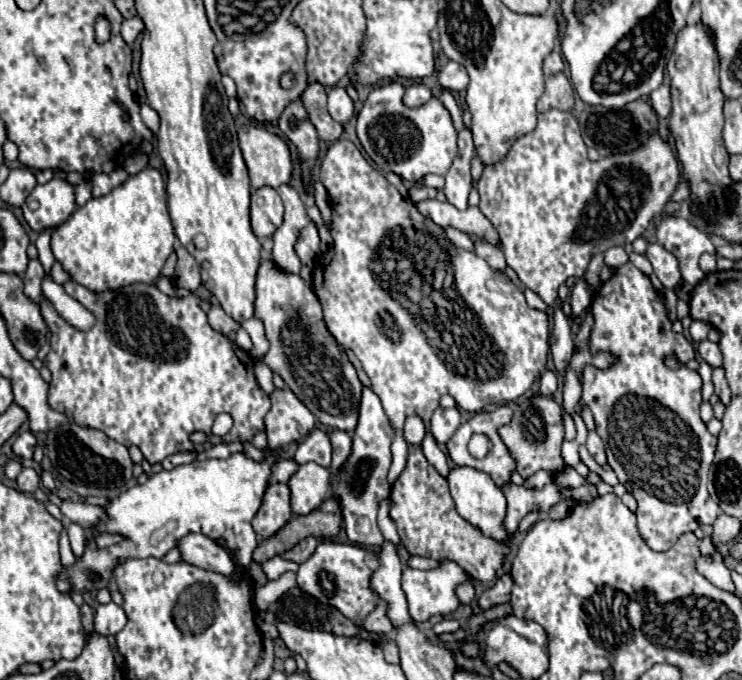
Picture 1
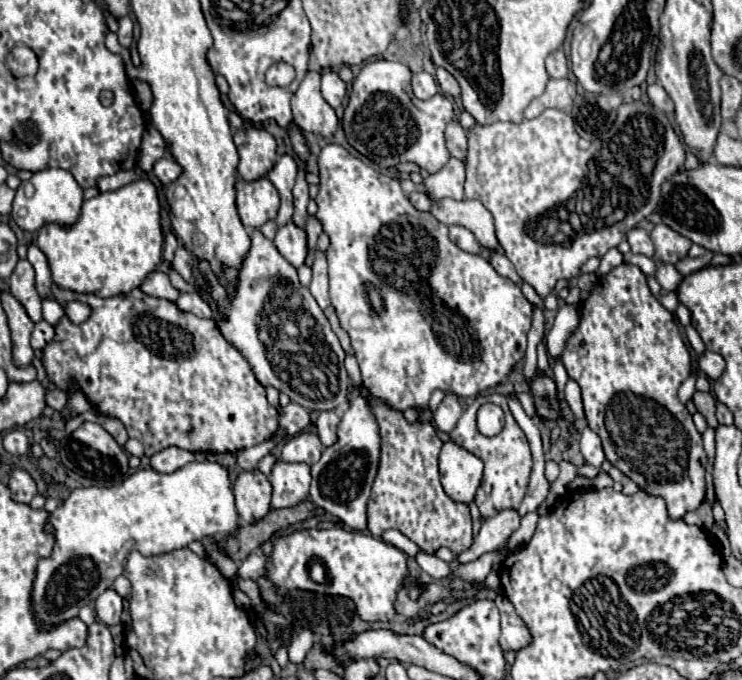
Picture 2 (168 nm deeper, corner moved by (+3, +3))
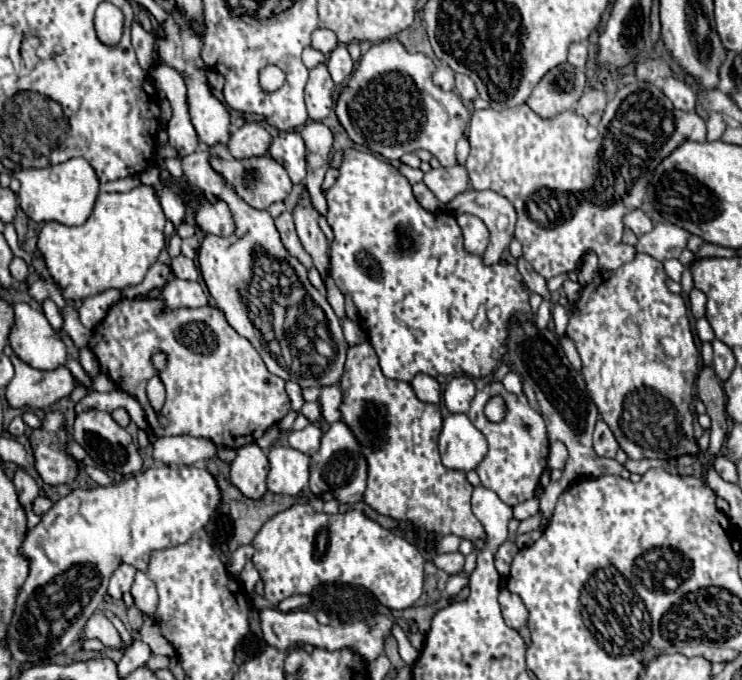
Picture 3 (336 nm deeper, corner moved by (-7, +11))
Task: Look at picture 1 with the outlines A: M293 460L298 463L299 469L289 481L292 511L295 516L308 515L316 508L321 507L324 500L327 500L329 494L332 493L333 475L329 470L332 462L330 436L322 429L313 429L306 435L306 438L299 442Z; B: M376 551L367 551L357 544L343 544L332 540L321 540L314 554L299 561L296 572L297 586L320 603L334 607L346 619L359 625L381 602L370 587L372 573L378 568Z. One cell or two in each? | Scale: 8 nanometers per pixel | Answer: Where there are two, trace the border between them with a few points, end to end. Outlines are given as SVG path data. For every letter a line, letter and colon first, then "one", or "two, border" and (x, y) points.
A: two, border (299, 465), (313, 461), (328, 469)
B: one

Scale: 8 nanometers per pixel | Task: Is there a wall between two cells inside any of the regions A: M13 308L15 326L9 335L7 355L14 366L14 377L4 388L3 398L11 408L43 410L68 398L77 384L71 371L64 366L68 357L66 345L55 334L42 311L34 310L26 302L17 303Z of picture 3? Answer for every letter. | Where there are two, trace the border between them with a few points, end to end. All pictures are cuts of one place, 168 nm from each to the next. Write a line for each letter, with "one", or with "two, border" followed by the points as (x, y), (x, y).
A: two, border (9, 351), (39, 369), (49, 370), (59, 365), (63, 366)

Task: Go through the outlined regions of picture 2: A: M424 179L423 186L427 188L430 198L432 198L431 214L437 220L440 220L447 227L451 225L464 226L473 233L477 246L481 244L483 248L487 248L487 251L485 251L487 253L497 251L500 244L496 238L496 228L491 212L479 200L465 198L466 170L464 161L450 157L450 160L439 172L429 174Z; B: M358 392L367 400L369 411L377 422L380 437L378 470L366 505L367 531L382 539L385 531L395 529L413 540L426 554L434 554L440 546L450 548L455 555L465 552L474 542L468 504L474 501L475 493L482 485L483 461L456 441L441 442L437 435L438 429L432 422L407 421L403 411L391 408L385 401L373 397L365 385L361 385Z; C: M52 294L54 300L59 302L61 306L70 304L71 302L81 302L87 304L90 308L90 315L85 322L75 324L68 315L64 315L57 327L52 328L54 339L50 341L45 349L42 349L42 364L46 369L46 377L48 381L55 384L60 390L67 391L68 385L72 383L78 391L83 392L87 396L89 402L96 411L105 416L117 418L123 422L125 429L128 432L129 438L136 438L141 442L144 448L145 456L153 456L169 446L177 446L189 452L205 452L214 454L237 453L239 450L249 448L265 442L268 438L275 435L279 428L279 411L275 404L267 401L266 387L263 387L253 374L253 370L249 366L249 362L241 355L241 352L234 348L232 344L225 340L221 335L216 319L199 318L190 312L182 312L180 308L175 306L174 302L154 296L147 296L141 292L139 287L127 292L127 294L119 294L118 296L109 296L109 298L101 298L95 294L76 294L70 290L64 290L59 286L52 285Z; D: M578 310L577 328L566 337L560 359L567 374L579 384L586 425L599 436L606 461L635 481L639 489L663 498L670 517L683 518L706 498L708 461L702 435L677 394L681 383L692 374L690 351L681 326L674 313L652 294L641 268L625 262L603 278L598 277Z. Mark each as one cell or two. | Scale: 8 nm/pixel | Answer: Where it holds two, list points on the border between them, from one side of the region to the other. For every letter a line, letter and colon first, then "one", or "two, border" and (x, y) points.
A: two, border (464, 199), (457, 200), (444, 197), (432, 201)
B: two, border (443, 442), (437, 457), (440, 484), (442, 489), (452, 499), (460, 500), (467, 505)
C: one
D: one

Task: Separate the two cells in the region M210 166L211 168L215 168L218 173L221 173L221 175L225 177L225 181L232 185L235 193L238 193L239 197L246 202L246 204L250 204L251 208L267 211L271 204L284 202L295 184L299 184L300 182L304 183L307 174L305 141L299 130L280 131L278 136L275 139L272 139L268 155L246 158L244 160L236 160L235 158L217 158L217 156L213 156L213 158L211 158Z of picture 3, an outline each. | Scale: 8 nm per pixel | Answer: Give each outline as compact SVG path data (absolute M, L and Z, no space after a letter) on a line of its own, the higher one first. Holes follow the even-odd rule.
M299 130L292 131L280 131L275 139L272 139L268 155L271 158L281 164L283 168L287 171L292 184L304 183L306 177L306 146L305 141L302 138L301 132Z
M271 155L246 158L244 160L213 156L210 166L225 177L225 181L232 185L235 193L238 193L239 197L246 204L250 204L251 208L255 208L256 210L267 211L271 204L284 202L294 186L285 168L273 160Z

